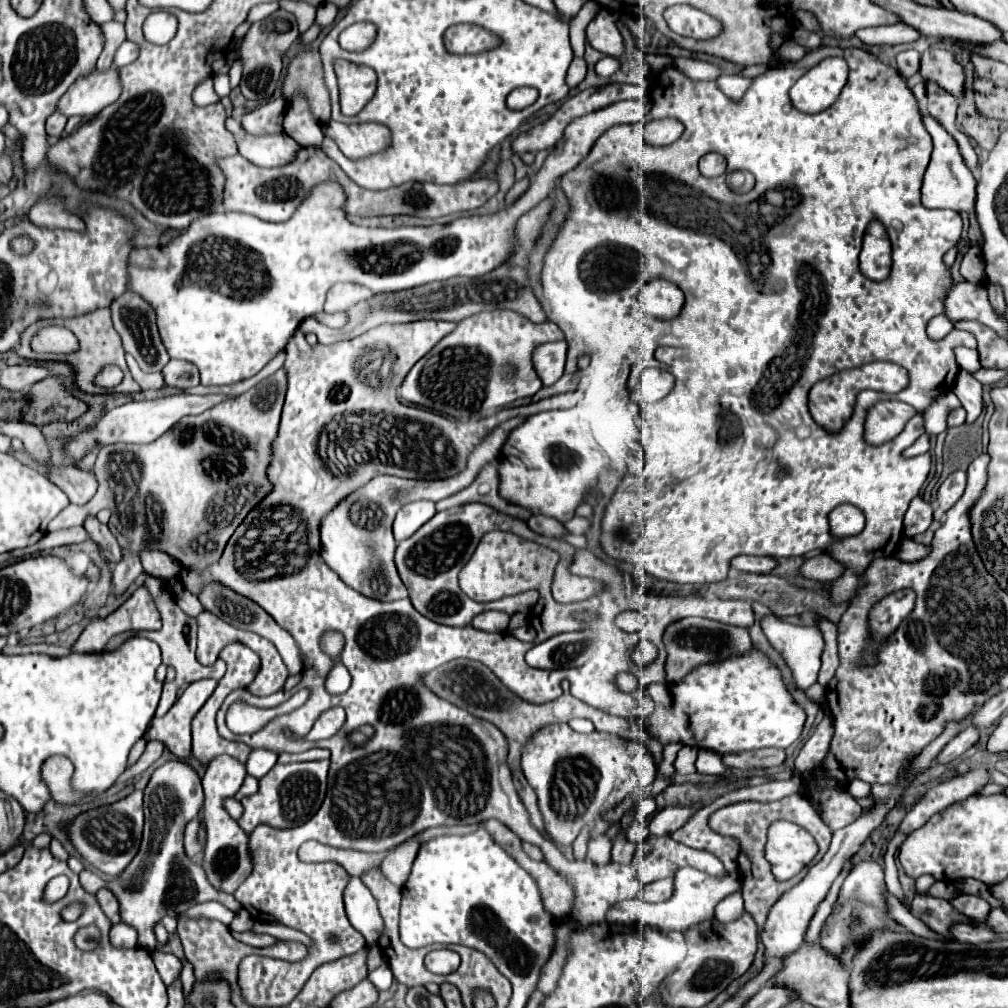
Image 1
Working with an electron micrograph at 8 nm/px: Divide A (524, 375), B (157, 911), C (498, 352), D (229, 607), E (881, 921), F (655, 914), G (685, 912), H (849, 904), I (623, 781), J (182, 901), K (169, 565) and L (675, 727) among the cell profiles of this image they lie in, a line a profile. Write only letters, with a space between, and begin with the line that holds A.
A C
B J
D
E H
F G
I
K
L

